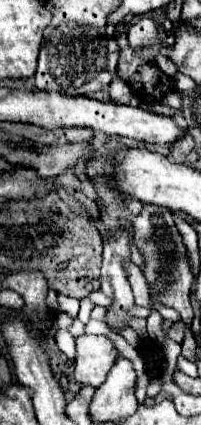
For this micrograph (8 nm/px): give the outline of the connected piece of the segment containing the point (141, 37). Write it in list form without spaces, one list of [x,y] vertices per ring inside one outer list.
[[[151,18],[139,20],[129,30],[129,44],[133,48],[137,48],[137,46],[149,46],[151,42],[157,42],[157,38],[159,38],[159,26]]]

